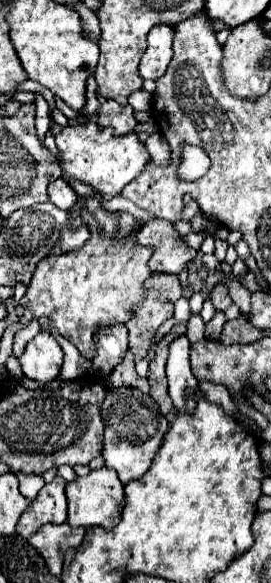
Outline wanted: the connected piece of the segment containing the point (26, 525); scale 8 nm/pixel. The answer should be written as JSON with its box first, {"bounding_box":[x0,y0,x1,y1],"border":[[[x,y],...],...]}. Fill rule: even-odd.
{"bounding_box":[16,475,66,539],"border":[[[56,475],[52,483],[46,483],[38,497],[30,503],[30,507],[22,513],[16,533],[24,539],[34,535],[46,523],[64,523],[66,521],[66,495],[64,495],[66,481],[64,477]]]}

